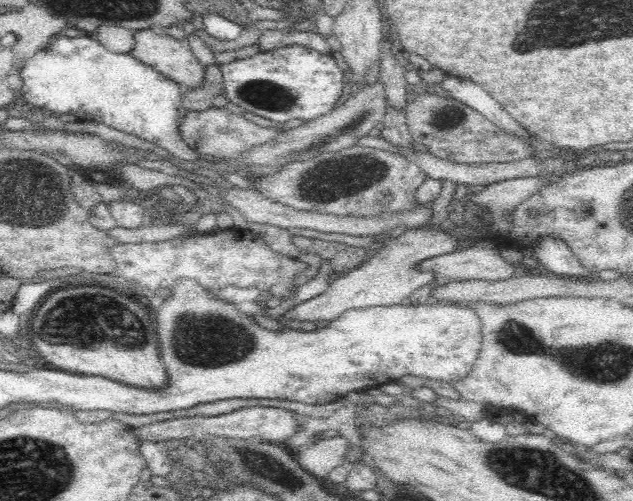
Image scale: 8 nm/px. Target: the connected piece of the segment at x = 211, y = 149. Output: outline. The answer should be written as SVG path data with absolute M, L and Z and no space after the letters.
M209 107L204 111L188 110L186 114L180 115L177 121L181 141L186 143L192 151L200 155L212 155L217 159L235 159L254 147L260 147L264 143L270 143L283 133L282 128L278 130L276 125L260 127L258 124L244 118L241 112L230 107Z

